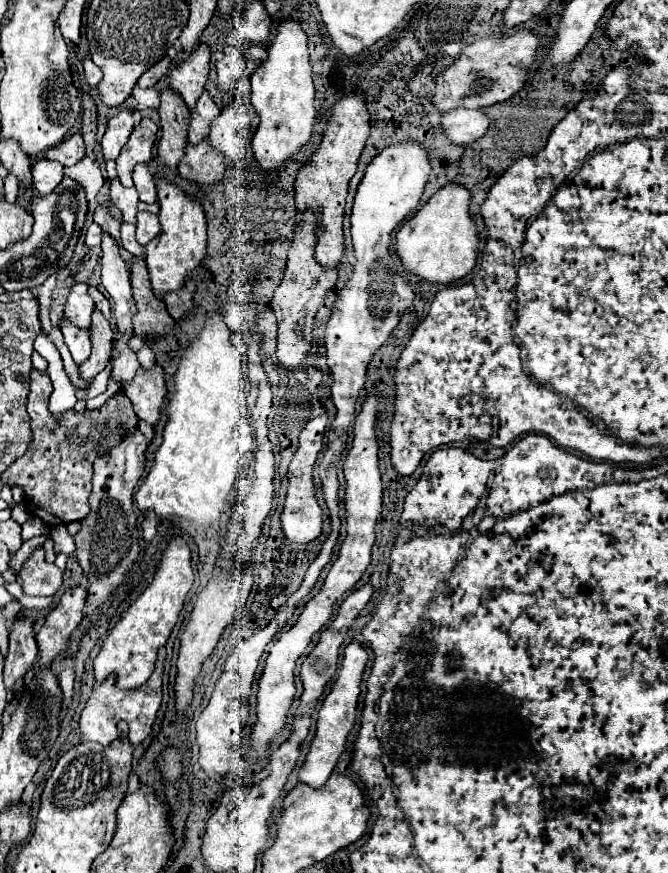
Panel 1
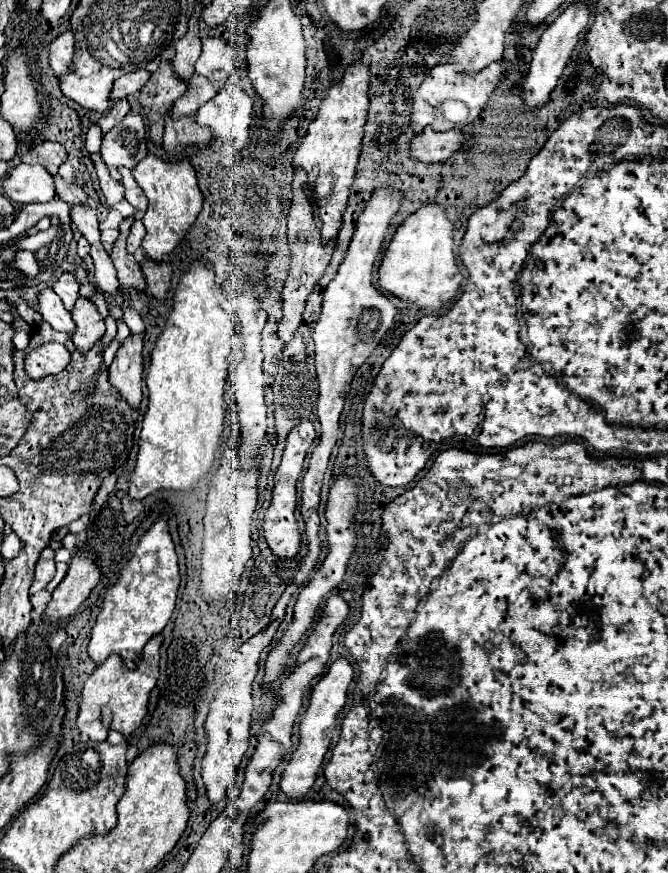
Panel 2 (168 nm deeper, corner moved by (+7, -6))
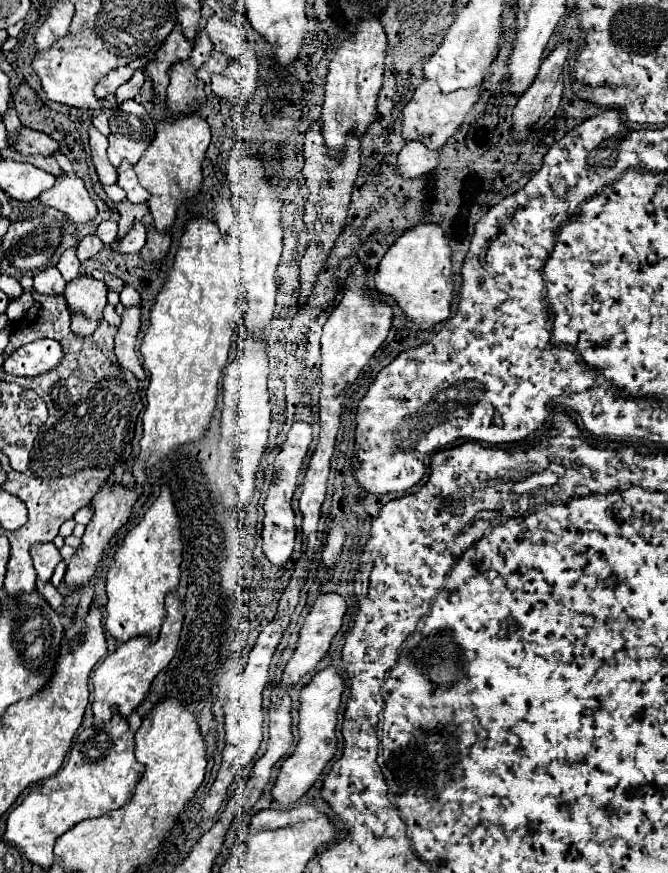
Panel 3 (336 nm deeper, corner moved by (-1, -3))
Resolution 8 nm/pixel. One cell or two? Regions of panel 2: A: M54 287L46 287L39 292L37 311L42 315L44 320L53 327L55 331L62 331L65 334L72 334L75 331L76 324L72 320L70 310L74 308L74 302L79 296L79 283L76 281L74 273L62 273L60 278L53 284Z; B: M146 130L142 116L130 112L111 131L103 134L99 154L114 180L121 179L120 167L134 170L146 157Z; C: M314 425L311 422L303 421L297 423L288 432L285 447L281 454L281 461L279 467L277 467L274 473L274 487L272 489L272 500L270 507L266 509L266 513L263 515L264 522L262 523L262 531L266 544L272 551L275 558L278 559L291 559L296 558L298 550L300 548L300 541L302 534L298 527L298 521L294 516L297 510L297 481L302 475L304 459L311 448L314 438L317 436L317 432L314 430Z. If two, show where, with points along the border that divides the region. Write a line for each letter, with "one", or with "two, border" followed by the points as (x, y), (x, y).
A: two, border (52, 288), (60, 300), (69, 311)
B: one
C: one

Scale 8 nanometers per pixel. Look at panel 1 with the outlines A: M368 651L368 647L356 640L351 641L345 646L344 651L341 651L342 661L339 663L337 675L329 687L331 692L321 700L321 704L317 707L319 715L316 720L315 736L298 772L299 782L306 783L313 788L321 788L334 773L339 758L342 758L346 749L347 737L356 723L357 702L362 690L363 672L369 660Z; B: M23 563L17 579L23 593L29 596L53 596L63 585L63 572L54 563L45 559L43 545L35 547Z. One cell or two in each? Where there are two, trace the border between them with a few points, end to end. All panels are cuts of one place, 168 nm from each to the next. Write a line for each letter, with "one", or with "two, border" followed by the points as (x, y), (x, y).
A: one
B: one

